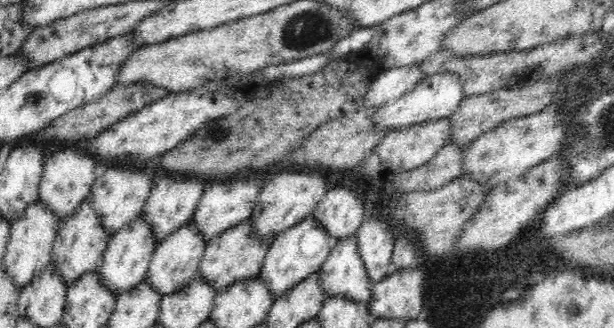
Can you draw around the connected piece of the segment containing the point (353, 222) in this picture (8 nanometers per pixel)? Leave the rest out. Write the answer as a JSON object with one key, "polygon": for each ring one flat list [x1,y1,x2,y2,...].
{"polygon":[[334,187,326,191,312,215,336,242,353,237,367,213,359,193]]}

